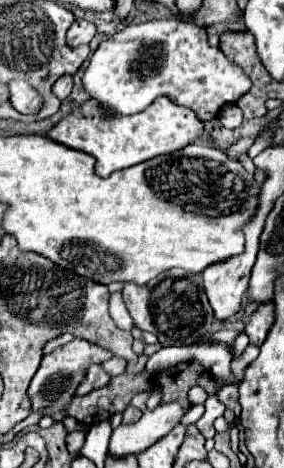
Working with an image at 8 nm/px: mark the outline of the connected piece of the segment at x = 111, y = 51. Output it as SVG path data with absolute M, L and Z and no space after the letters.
M161 18L141 24L129 24L101 42L83 72L83 88L93 100L99 102L99 108L107 118L135 114L139 110L145 110L155 98L167 96L175 104L191 108L201 120L207 122L217 116L221 106L233 104L239 96L243 96L251 88L251 80L237 64L227 60L219 48L209 46L207 32L203 28L181 18Z

